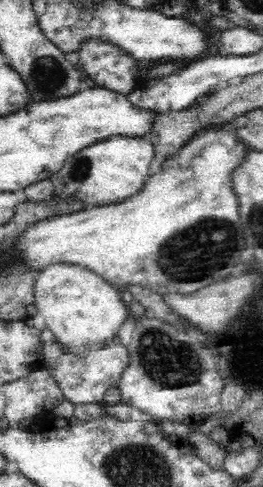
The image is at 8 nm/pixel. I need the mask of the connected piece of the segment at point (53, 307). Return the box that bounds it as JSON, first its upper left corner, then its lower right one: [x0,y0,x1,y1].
[34,261,130,352]

